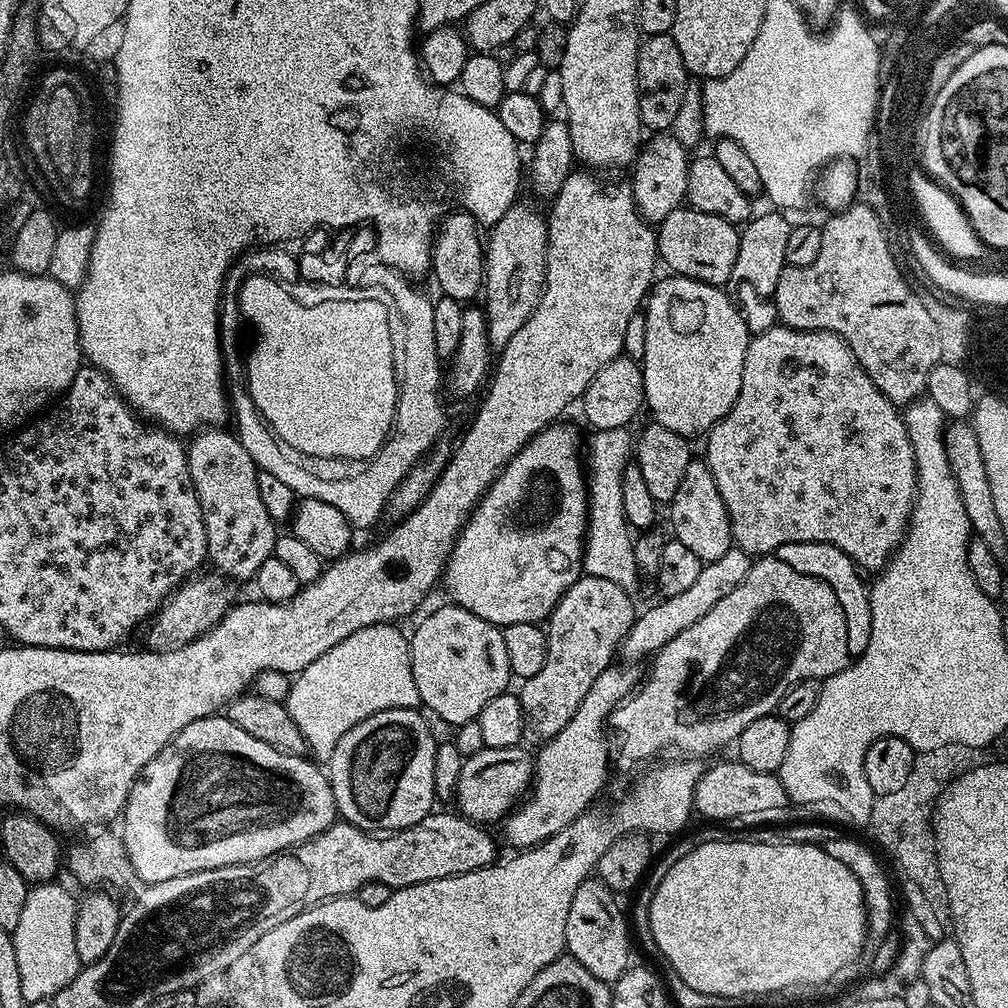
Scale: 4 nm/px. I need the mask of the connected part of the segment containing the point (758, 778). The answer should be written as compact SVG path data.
M733 762L705 767L694 790L694 808L708 820L740 820L743 816L760 816L763 812L780 816L790 808L790 801L779 775L750 770L750 766Z

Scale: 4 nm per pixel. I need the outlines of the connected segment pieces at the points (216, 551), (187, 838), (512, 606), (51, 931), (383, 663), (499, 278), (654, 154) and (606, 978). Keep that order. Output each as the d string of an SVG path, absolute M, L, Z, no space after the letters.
M209 426L193 435L187 441L188 469L194 490L198 494L198 502L202 506L202 518L206 526L206 542L208 543L208 560L211 567L221 576L227 576L233 582L251 581L256 575L258 566L273 556L274 542L278 535L278 524L270 518L262 498L258 495L257 461L246 454L246 446L231 431L223 432L220 426Z
M217 714L190 722L190 726L183 728L140 771L140 776L133 780L128 800L124 803L123 820L124 832L122 831L122 839L124 849L130 858L135 879L137 881L144 880L140 882L150 885L154 882L166 882L166 878L178 878L191 872L201 872L202 870L221 868L231 864L245 864L246 862L254 862L272 856L276 852L284 852L288 848L294 848L297 844L306 842L310 838L325 832L331 824L337 823L338 813L334 802L334 794L332 793L332 783L329 782L325 769L319 763L313 762L307 755L295 756L289 752L279 752L274 746L262 742L259 738L254 738L254 734L246 734L246 730L242 730L242 726L230 722L227 715Z
M565 422L549 424L541 432L536 434L533 440L508 464L504 466L498 474L498 478L491 484L484 497L477 502L464 527L460 529L460 535L452 544L452 551L449 553L447 563L444 565L442 573L442 588L448 591L447 599L458 605L460 608L470 610L470 614L478 614L486 622L497 626L513 624L514 622L530 622L540 624L547 621L548 615L558 606L562 594L574 586L574 582L580 579L584 572L584 541L588 534L588 482L586 479L586 468L582 463L582 440L580 436Z
M40 882L29 891L26 910L22 910L16 931L11 933L12 945L18 958L22 998L29 1005L62 990L82 967L74 950L74 922L78 900L56 883Z
M395 623L375 624L359 628L354 634L338 646L326 650L310 666L306 666L293 679L292 689L286 701L286 707L290 718L294 718L294 726L302 730L302 738L308 743L311 755L317 761L327 762L332 758L334 746L358 722L378 714L382 710L391 708L416 708L420 704L418 686L414 686L414 674L412 673L412 653L410 640L407 635L399 632Z
M517 202L502 214L498 223L491 225L489 232L492 233L489 236L487 233L484 249L482 307L490 346L503 350L506 342L526 326L544 293L548 222L545 213L539 212L534 205Z
M656 134L643 141L642 147L631 165L632 197L636 209L649 224L659 225L675 208L685 203L688 194L688 165L690 155L684 149L680 140L675 140L672 134Z
M589 878L575 891L574 901L566 918L567 953L580 962L590 974L600 981L612 984L630 965L630 942L632 932L627 915L620 910L615 895L598 878Z

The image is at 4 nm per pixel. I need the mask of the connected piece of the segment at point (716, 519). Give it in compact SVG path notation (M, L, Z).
M694 458L686 466L686 474L682 474L682 482L678 482L678 490L670 502L672 508L672 528L674 539L682 542L693 554L698 554L701 562L714 558L722 558L733 546L732 527L726 506L722 502L722 494L718 494L718 486L714 482L714 474L710 474L707 463L703 459Z

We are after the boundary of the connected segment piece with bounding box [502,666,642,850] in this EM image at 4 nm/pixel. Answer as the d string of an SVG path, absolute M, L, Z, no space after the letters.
M613 666L602 670L602 674L598 674L598 678L594 678L594 686L590 686L590 690L586 690L586 698L582 702L582 706L578 706L574 718L570 718L570 722L566 722L566 726L562 730L558 730L558 734L554 734L554 738L545 740L543 744L539 745L534 756L534 779L530 785L530 794L525 795L522 803L513 807L512 811L502 820L504 840L508 844L513 844L513 849L535 848L544 840L558 834L558 830L562 830L570 822L574 822L574 818L578 818L583 812L587 812L593 807L592 799L599 794L604 786L604 779L608 776L608 744L604 741L608 717L623 700L627 700L629 695L636 691L642 679L642 672L636 669L639 667L624 667L628 668L618 669L619 667Z

